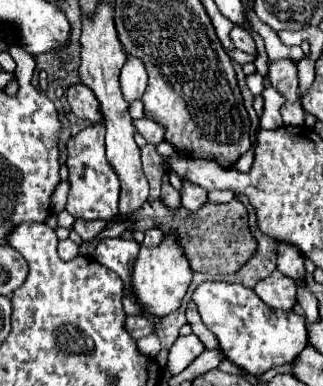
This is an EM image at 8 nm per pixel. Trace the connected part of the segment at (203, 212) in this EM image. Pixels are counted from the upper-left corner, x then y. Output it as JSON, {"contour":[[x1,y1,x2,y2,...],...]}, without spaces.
{"contour":[[237,198,227,204,207,202,197,212,189,212,185,208,171,210,163,206,161,200,145,202,143,208,129,216,129,220,133,220,133,230,145,232,149,228,159,228,163,234,175,232,193,272,235,274,237,268,241,268,257,250,257,240,249,230,247,208]]}

